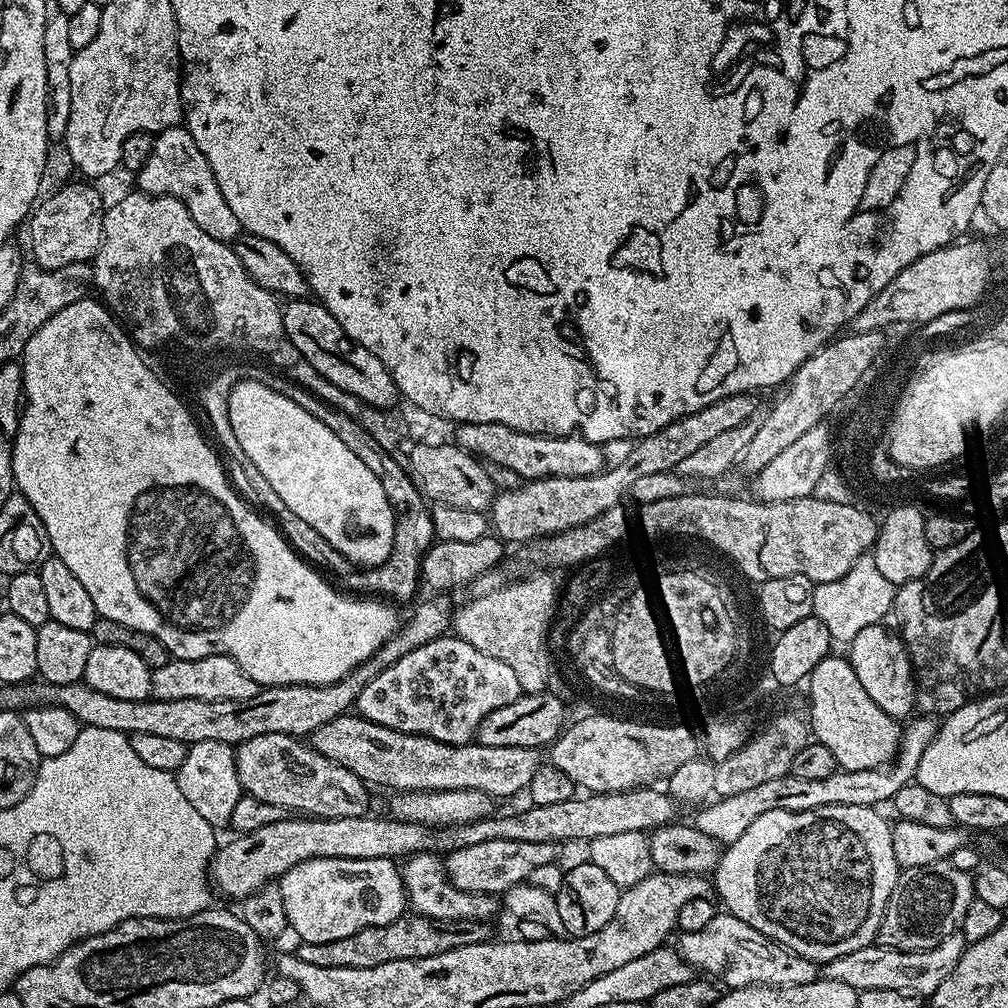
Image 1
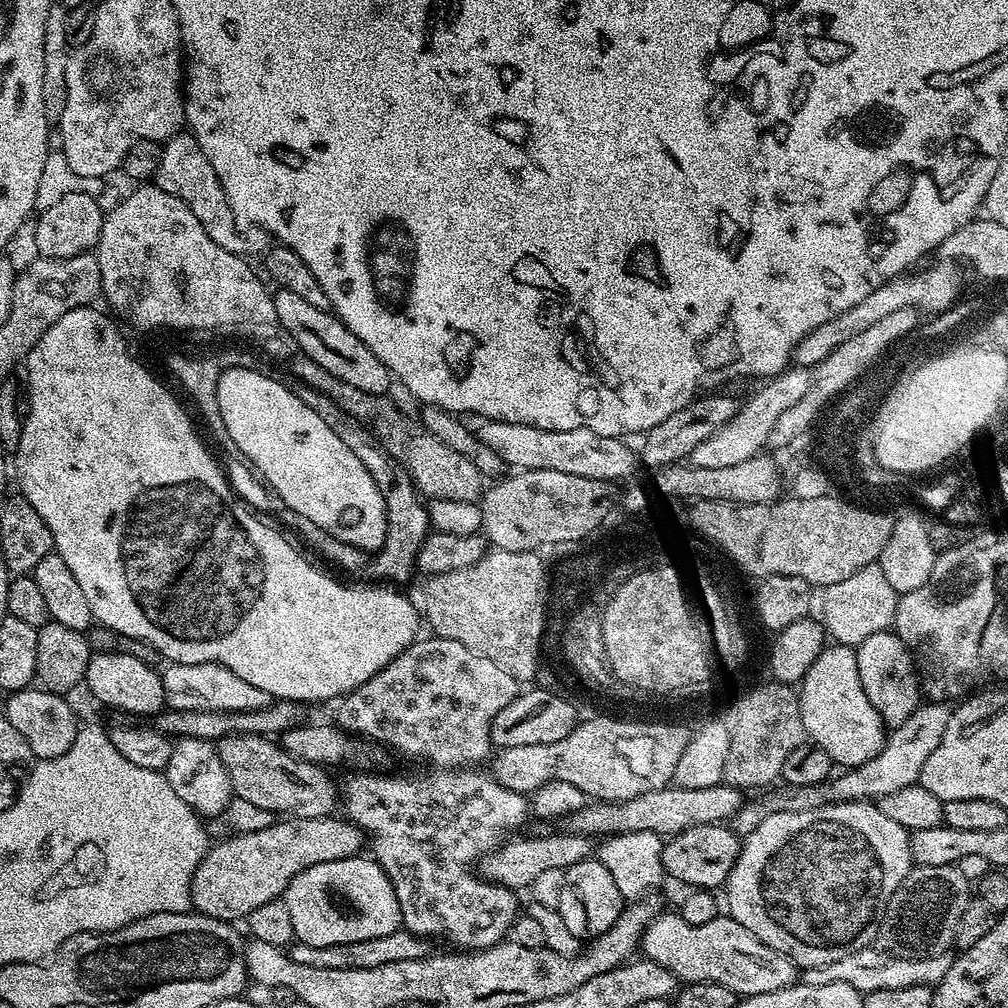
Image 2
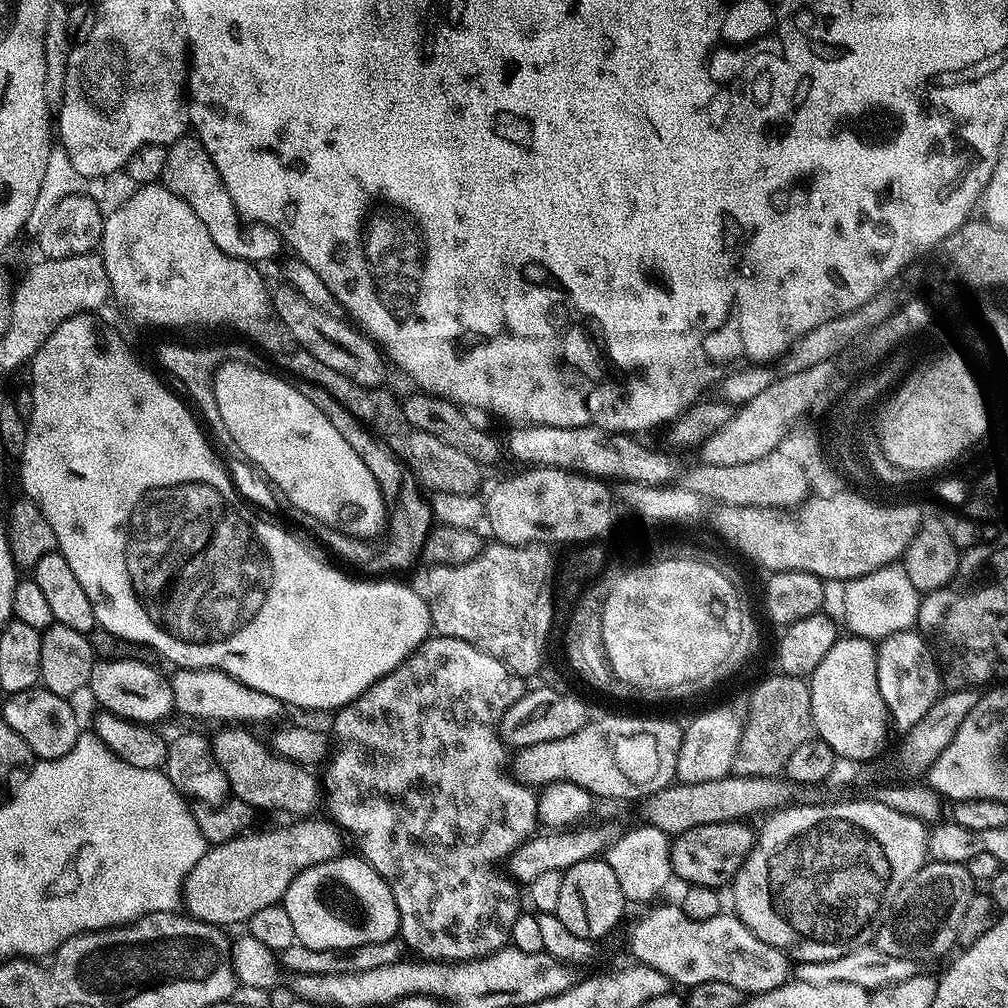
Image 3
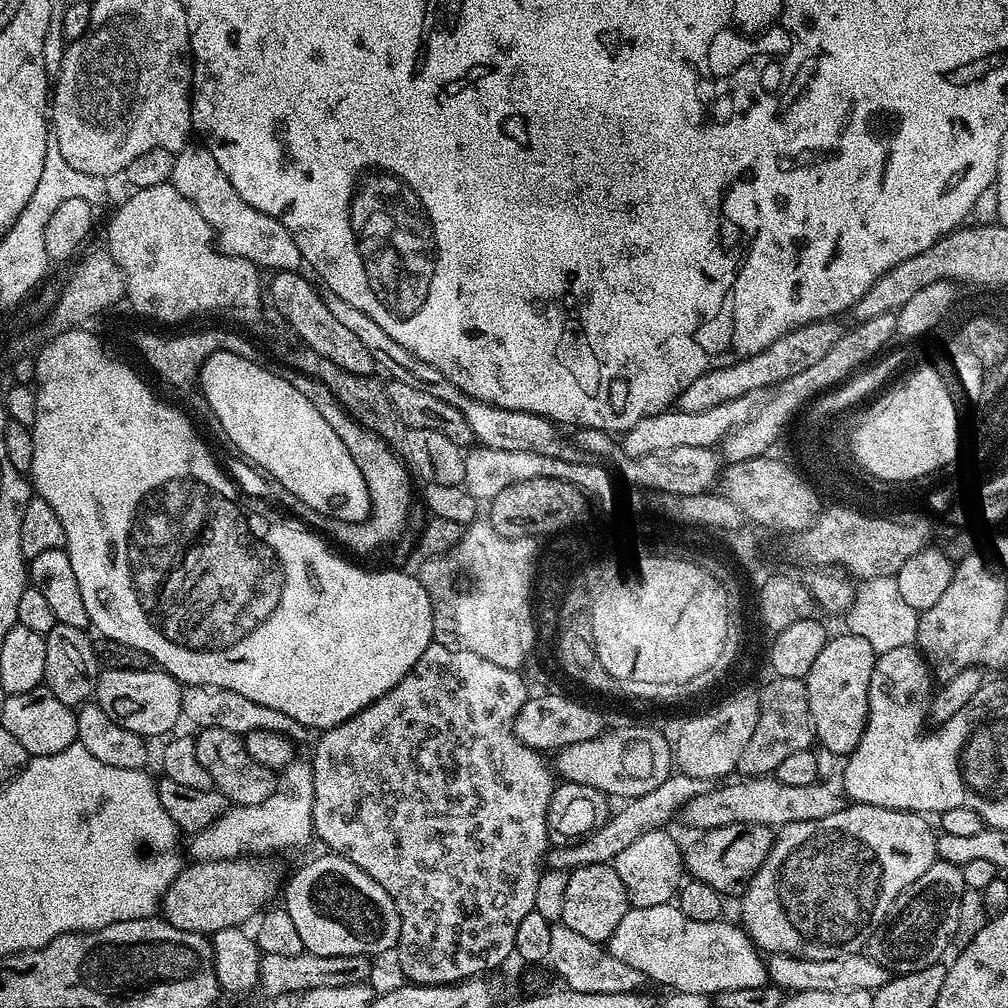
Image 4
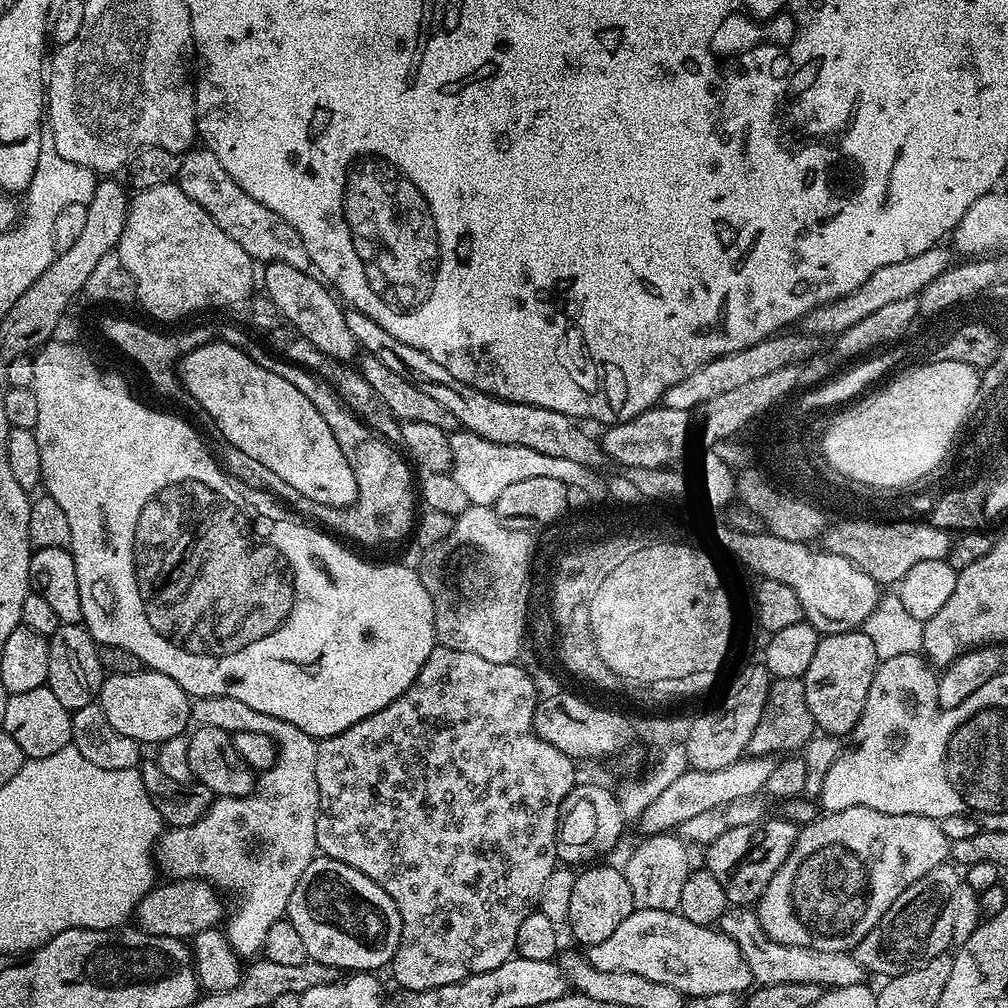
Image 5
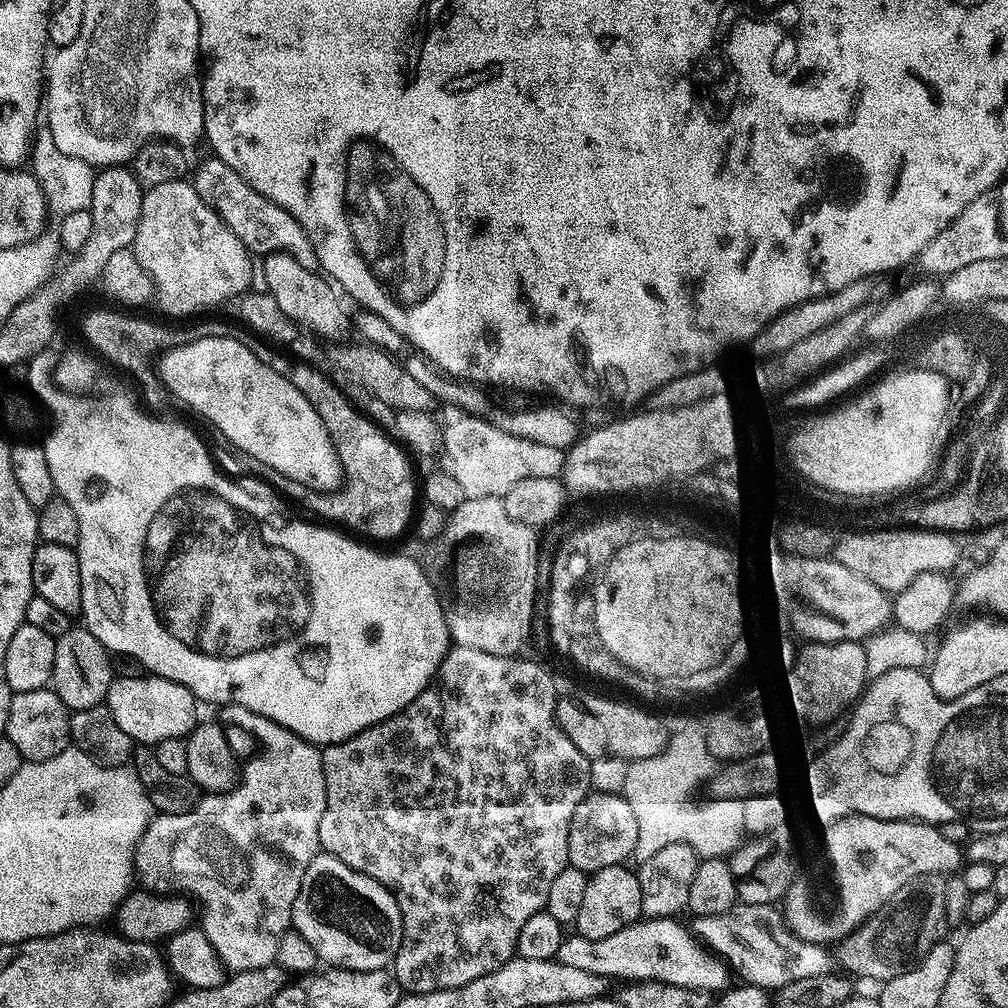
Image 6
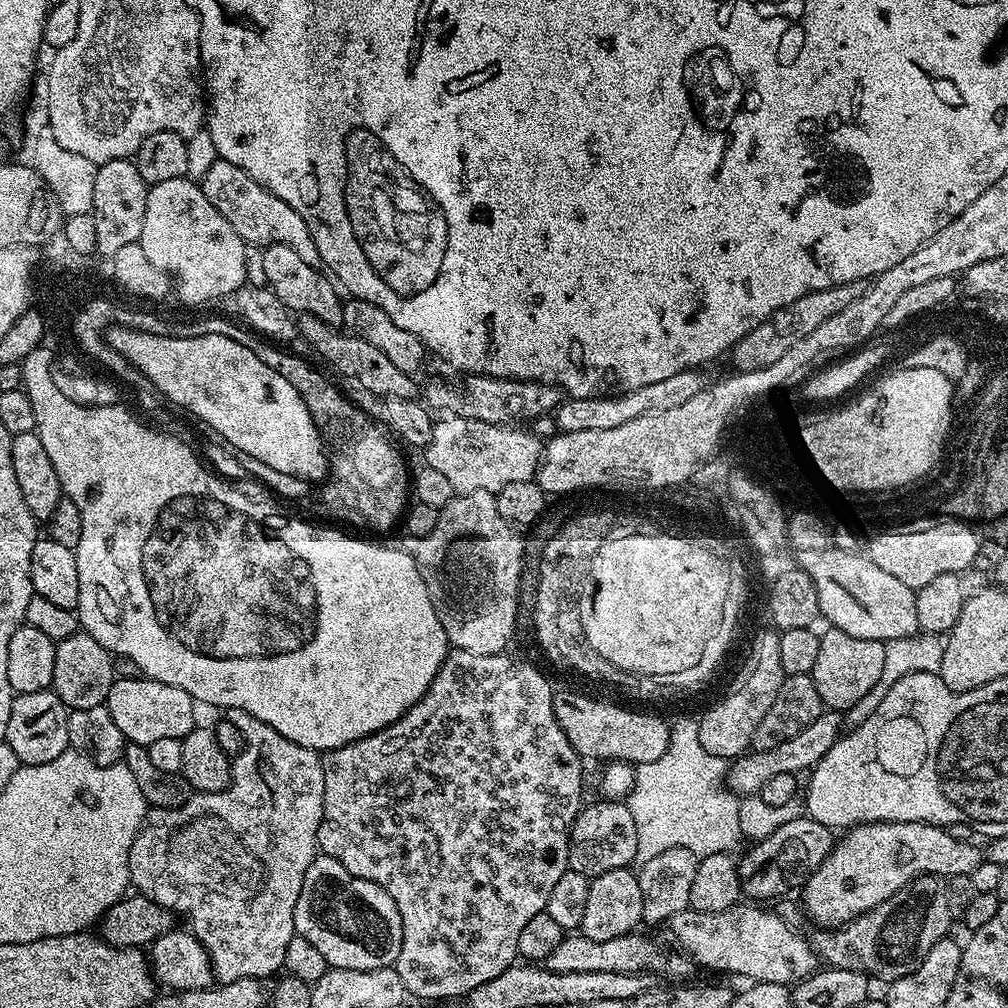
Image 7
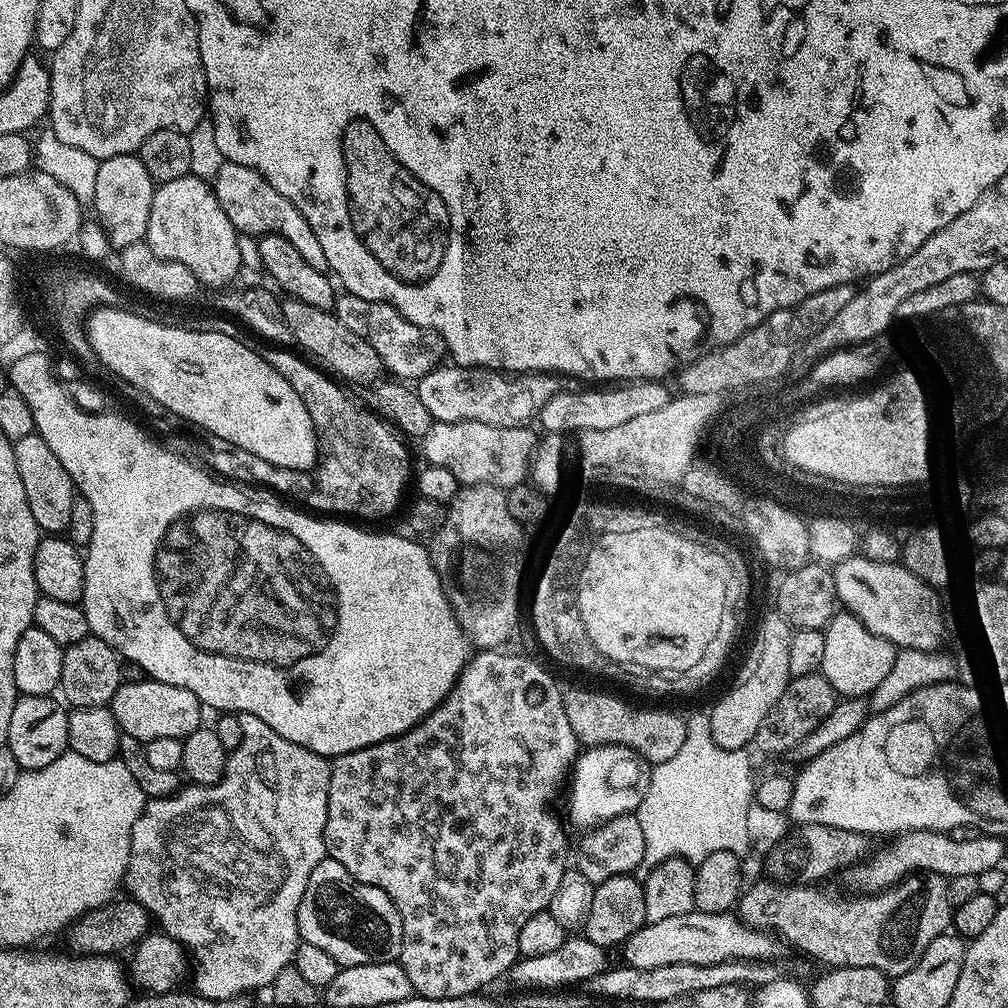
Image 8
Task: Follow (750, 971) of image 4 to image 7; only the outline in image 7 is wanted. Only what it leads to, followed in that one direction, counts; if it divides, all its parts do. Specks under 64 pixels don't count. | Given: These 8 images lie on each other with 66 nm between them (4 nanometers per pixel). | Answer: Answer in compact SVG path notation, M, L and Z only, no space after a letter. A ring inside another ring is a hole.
M637 930L628 933L627 936L610 938L606 942L594 942L590 938L579 934L565 935L562 942L558 942L558 947L554 949L554 954L546 961L546 967L552 972L570 974L571 972L589 972L590 970L614 970L615 972L646 972L649 974L659 974L664 976L688 976L694 969L691 959L683 951L675 950L671 952L664 944L659 944L652 936L643 936L643 931Z

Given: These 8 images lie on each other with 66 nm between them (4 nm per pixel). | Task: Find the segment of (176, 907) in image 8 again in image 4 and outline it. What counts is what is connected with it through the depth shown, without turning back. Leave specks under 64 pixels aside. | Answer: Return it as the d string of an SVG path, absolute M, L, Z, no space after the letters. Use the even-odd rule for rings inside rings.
M189 684L180 693L180 714L185 721L196 724L197 729L221 728L237 734L250 730L270 730L288 736L294 742L301 742L310 736L309 729L302 727L290 714L282 714L282 710L274 710L270 706L262 706L258 702L250 702L243 694L234 694L234 690L226 690L218 686L202 686ZM297 758L283 769L278 787L270 798L257 804L229 807L208 828L191 833L188 852L193 861L199 860L239 860L241 858L264 858L267 852L288 852L291 848L300 848L309 839L313 839L312 811L314 810L314 774L307 759Z

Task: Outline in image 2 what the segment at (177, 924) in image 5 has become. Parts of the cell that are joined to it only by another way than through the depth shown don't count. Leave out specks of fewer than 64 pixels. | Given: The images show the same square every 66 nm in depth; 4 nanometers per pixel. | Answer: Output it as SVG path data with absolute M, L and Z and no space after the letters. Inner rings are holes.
M336 814L301 820L280 818L276 823L266 826L266 830L254 830L254 834L242 834L241 836L229 835L213 843L196 868L192 879L192 908L201 916L229 922L243 921L254 910L258 910L258 906L264 906L271 900L281 899L292 879L310 870L310 866L318 866L322 862L338 862L345 860L347 856L359 856L365 848L364 829Z

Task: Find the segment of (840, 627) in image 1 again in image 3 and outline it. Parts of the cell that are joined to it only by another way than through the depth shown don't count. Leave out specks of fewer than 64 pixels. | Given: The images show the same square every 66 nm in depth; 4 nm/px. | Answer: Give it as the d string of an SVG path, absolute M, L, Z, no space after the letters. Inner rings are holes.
M897 562L858 579L825 581L822 610L843 627L845 625L851 635L878 642L894 633L909 631L916 624L922 596L915 588L903 563Z

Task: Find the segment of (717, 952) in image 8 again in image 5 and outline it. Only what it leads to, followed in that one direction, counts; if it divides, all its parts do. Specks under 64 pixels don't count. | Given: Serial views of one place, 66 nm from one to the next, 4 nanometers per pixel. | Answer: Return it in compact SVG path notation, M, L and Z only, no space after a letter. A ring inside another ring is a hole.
M729 907L718 927L736 943L742 958L746 958L746 966L750 966L752 979L757 985L810 982L817 984L821 990L827 990L861 983L862 969L852 952L810 950L806 946L786 946L782 942L774 942L762 930L760 919L751 907Z

